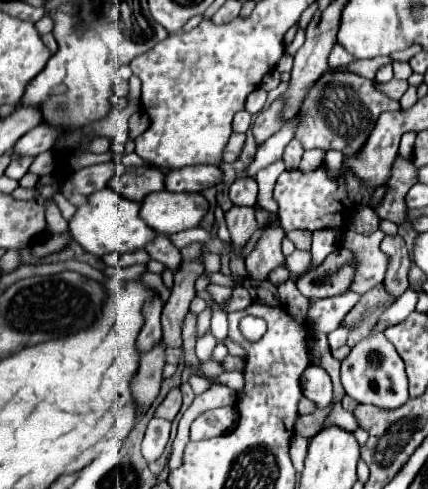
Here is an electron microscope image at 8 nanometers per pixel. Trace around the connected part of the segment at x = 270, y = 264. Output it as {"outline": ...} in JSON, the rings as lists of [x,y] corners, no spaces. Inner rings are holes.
{"outline":[[[277,225],[263,231],[263,237],[259,239],[257,247],[245,259],[245,267],[250,278],[263,281],[275,267],[285,263],[285,257],[281,253],[283,235],[285,231]]]}

